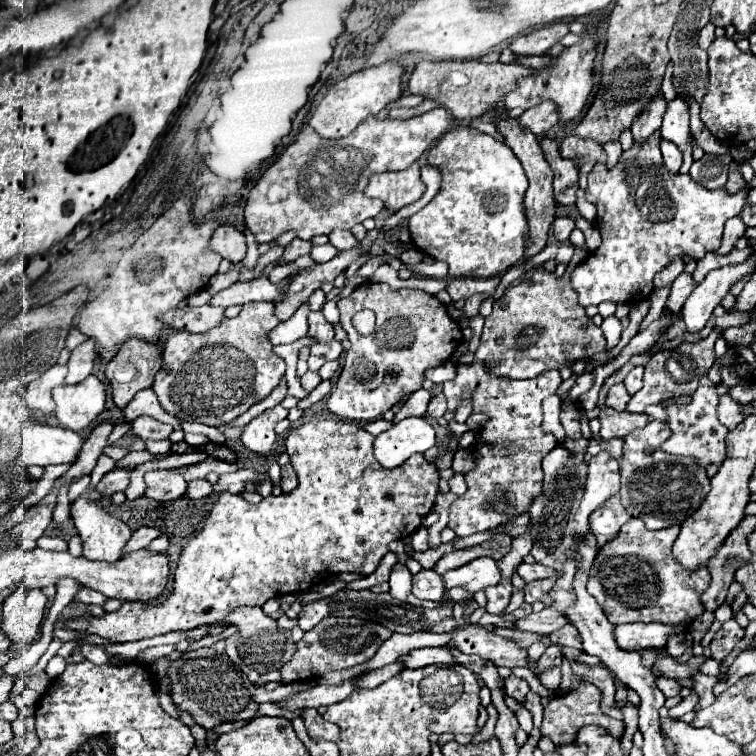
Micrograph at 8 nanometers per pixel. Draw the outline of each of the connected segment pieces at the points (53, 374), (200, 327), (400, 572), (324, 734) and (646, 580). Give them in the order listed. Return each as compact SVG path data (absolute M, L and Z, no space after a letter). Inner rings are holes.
M53 366L41 378L29 382L25 386L25 402L27 402L27 406L31 410L51 414L53 408L55 408L53 398L51 398L51 390L63 382L65 374L67 374L65 366Z
M187 306L187 308L175 308L165 314L161 314L161 320L177 330L187 330L187 332L205 332L209 328L219 326L225 320L225 308L221 306Z
M395 564L393 570L391 570L391 578L389 578L389 594L399 600L399 602L407 602L409 594L411 594L411 580L413 580L413 574L407 570L407 566L403 564Z
M305 710L305 712L301 712L301 716L303 716L305 726L307 726L307 732L309 732L309 736L313 740L323 738L323 740L329 740L329 742L335 742L337 744L337 738L339 738L341 732L337 730L335 724L325 722L317 710Z
M631 518L625 526L621 526L617 538L609 540L599 552L591 566L587 590L605 610L611 624L621 622L661 622L669 626L683 626L693 622L697 616L703 614L701 606L701 594L707 590L711 576L705 566L699 566L697 570L687 572L677 558L673 558L671 546L679 534L679 526L669 526L657 532L651 532L645 528L645 524L639 518Z

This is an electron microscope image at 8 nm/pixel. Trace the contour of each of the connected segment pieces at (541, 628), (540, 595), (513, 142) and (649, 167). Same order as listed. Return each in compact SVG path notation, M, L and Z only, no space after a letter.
M543 608L543 610L537 612L537 614L531 612L529 616L517 620L517 622L513 624L513 628L515 628L515 630L523 630L523 632L537 632L537 634L543 634L543 636L545 636L545 634L551 634L551 632L563 628L567 622L569 622L569 620L567 620L563 614L559 614L557 610Z
M537 580L537 582L529 582L527 588L525 588L525 602L543 602L547 604L549 602L549 596L547 596L547 590L551 588L551 582L553 580Z
M501 120L497 124L497 130L505 136L505 144L513 150L513 154L519 158L519 162L523 164L525 168L525 174L529 178L529 188L527 188L527 194L525 194L525 208L527 208L527 218L529 218L529 246L525 250L525 258L531 258L535 256L537 252L543 250L545 242L547 242L547 232L549 232L549 226L551 222L555 220L555 200L553 200L553 172L543 156L543 150L539 146L539 138L529 132L529 130L523 130L517 126L515 120Z
M655 132L645 146L633 146L623 152L617 166L607 170L605 164L595 164L589 172L589 186L585 196L589 202L597 206L595 226L601 232L601 246L589 254L585 262L581 262L571 272L571 286L579 294L579 304L583 308L597 306L605 300L613 304L631 304L635 300L649 298L653 292L653 276L661 272L673 258L677 256L695 256L703 258L707 252L717 250L721 246L723 226L729 218L737 216L747 204L747 190L737 194L727 194L725 188L705 190L691 176L669 174L663 166L663 158L659 152L659 132Z

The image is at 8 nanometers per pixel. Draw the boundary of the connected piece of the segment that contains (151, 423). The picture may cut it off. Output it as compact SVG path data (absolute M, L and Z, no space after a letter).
M139 416L131 424L131 432L133 432L133 436L137 436L141 440L161 440L161 438L169 438L173 428L169 424L157 422L157 420L149 418L149 416Z

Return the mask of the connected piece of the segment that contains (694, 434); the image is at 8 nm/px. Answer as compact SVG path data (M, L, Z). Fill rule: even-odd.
M707 374L699 378L699 388L691 396L689 404L671 404L671 406L647 406L645 414L651 418L657 418L665 422L671 428L669 442L663 442L661 450L673 454L673 456L691 456L697 460L697 466L709 468L709 466L721 466L725 460L725 436L727 428L717 418L717 406L719 406L719 394L717 386L709 380Z

